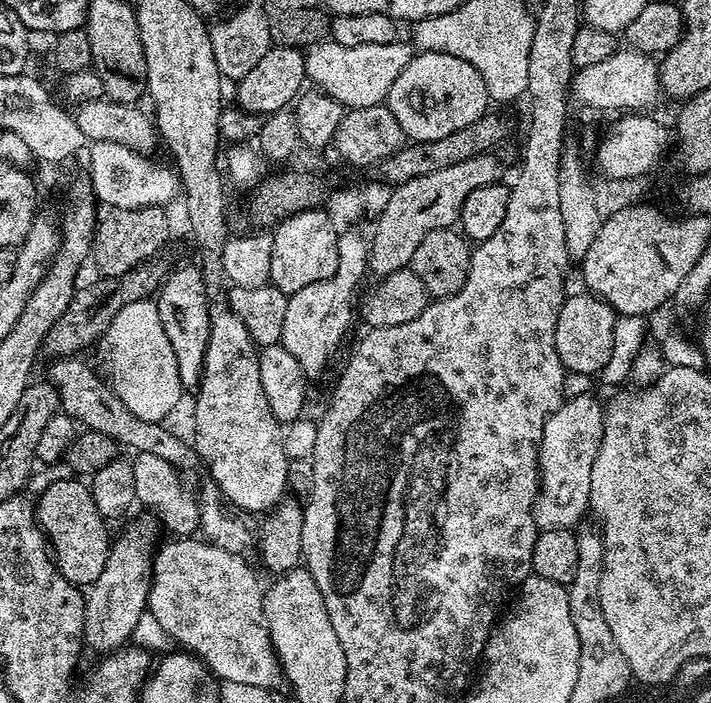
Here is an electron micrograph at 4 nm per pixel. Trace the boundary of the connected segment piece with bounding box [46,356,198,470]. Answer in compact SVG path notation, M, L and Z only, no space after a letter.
M66 356L63 358L56 358L51 361L52 364L48 368L48 376L46 376L47 383L52 384L54 390L56 391L56 394L58 398L60 399L60 407L62 409L63 415L65 416L71 416L73 420L76 421L77 425L83 426L87 431L90 432L97 432L98 434L106 434L111 438L112 440L115 440L117 445L123 446L124 444L128 448L134 448L137 453L139 452L145 452L146 454L154 454L155 457L159 457L164 459L165 462L172 463L175 468L179 470L185 470L185 468L192 468L195 466L195 464L198 464L198 457L194 451L193 445L187 444L186 442L182 442L181 439L176 438L173 436L173 434L170 434L168 430L164 428L163 423L155 424L154 422L146 422L142 418L138 418L138 414L130 414L130 410L126 410L126 406L122 406L122 398L118 398L118 394L114 394L114 390L109 386L108 381L104 379L103 375L95 367L92 368L90 365L87 364L86 361L80 360L84 358L77 358L76 356Z

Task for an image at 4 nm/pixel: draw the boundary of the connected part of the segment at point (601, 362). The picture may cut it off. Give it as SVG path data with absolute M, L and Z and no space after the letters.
M580 290L577 296L569 295L558 310L558 326L554 326L554 346L558 350L558 358L569 373L595 377L600 374L613 353L614 326L618 314L601 296L594 296L587 290Z

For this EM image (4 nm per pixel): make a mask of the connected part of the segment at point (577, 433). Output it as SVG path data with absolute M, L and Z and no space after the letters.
M592 394L567 397L558 410L550 414L542 430L540 490L532 508L537 529L575 529L584 512L586 516L589 511L590 470L594 470L594 458L598 458L598 450L602 446L606 411L605 405L599 404L594 397Z

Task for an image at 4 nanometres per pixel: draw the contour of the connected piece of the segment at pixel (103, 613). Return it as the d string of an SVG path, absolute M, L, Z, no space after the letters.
M144 514L120 537L111 541L106 566L102 574L84 592L83 647L92 652L107 654L125 647L133 639L142 614L148 611L148 595L152 585L152 557L158 547L156 535L161 525L151 515Z

